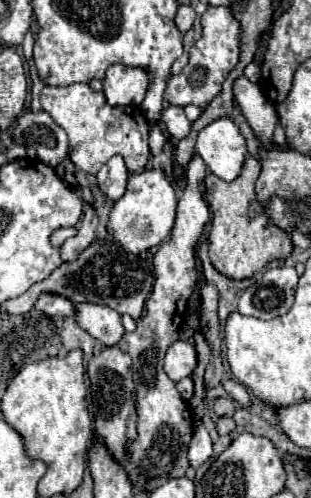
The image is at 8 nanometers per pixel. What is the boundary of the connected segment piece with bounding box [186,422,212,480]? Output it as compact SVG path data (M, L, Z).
M198 422L194 426L194 436L192 436L192 442L190 442L190 448L188 448L188 470L186 470L186 478L194 478L196 470L212 456L212 440L204 428L202 422Z

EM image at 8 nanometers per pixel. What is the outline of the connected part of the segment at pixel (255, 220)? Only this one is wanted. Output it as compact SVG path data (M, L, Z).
M254 156L244 160L242 172L236 180L224 182L214 174L204 178L206 184L206 198L208 206L212 208L212 228L208 234L208 248L210 248L210 262L212 266L230 280L244 280L260 272L270 260L286 260L292 254L292 240L290 234L282 232L276 226L268 226L262 206L256 200L254 182L260 174L260 162Z

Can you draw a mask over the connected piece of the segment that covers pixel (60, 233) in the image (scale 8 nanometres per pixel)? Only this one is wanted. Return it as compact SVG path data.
M58 228L58 230L54 230L54 234L50 236L50 242L52 242L54 248L58 248L66 238L70 238L70 236L74 236L74 234L76 234L76 228Z

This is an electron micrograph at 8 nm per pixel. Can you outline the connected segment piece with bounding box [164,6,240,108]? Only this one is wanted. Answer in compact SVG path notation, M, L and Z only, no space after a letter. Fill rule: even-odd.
M210 6L202 16L202 38L190 48L190 60L186 68L178 76L168 78L164 100L174 106L196 104L204 108L222 90L222 82L236 66L240 54L238 44L240 44L240 24L230 14L230 8Z

